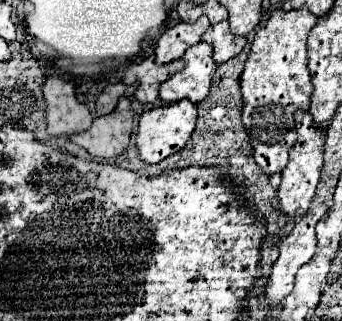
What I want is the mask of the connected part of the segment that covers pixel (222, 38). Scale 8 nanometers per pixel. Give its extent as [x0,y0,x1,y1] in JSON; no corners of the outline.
[203,20,247,64]

